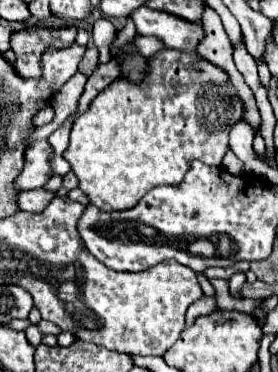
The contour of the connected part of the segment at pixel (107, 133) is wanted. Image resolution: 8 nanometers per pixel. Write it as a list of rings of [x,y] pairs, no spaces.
[[[164,48],[150,58],[142,84],[116,78],[74,122],[70,146],[62,156],[92,206],[104,212],[128,210],[152,188],[180,184],[194,158],[220,166],[228,132],[244,118],[244,110],[218,66],[200,62],[200,70],[194,70],[192,64],[194,56]]]

